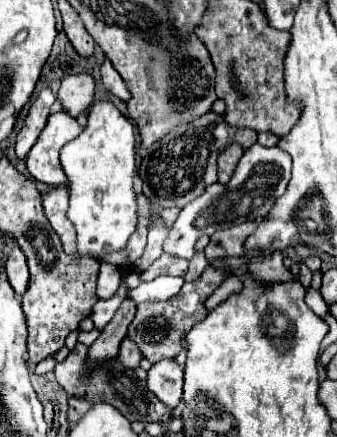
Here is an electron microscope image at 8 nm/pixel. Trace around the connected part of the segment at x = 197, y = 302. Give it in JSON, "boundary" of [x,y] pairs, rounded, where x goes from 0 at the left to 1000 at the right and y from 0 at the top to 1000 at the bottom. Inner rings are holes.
{"boundary":[[[611,611],[611,620],[570,648],[546,648],[546,657],[534,661],[534,675],[463,693],[463,689],[439,689],[439,693],[415,693],[398,735],[380,748],[380,771],[409,785],[415,803],[427,808],[427,817],[445,831],[475,826],[481,817],[522,817],[540,803],[534,789],[534,771],[546,762],[558,762],[588,735],[599,735],[617,712],[605,707],[605,689],[617,684],[617,675],[629,675],[629,666],[671,638],[671,629],[659,620],[641,620],[629,611]]]}

